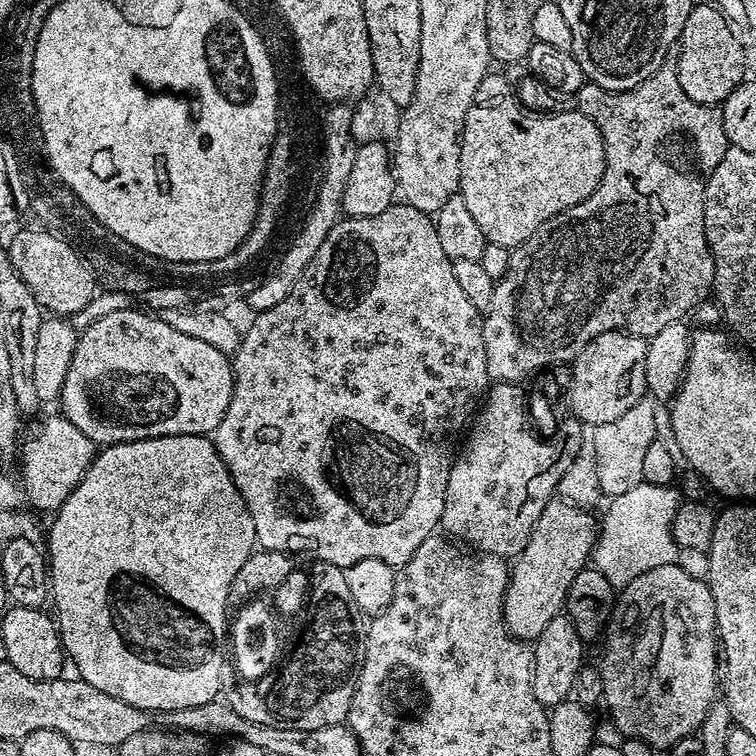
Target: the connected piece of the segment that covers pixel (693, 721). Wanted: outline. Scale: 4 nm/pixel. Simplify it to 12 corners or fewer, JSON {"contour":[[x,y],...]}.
{"contour":[[658,566],[617,595],[604,700],[667,750],[718,696],[707,579]]}

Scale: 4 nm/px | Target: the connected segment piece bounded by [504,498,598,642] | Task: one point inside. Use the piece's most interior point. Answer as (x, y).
(560, 546)

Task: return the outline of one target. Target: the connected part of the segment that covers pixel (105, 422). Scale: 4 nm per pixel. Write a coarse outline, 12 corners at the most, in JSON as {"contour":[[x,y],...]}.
{"contour":[[126,309],[79,333],[59,411],[97,446],[208,436],[230,356]]}

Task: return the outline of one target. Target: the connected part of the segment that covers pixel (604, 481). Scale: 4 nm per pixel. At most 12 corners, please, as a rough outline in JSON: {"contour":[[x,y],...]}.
{"contour":[[651,399],[591,429],[605,497],[642,483],[658,438]]}

